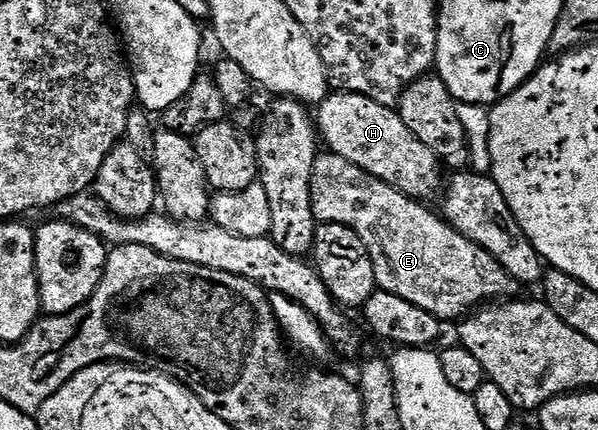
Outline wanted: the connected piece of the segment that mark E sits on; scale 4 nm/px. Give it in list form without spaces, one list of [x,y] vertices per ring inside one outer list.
[[[324,151],[316,158],[312,176],[316,220],[350,227],[366,243],[379,288],[430,311],[442,323],[459,322],[497,299],[511,298],[514,282],[502,263],[424,205],[334,152]]]

